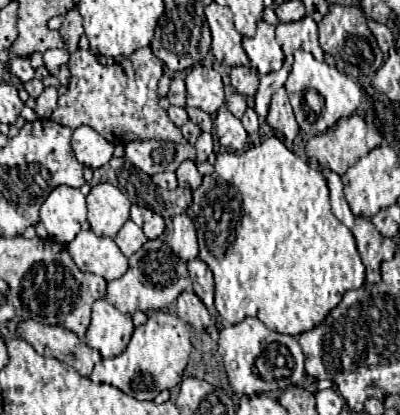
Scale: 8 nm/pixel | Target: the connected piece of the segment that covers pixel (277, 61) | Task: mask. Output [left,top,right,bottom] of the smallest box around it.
[243,21,283,75]

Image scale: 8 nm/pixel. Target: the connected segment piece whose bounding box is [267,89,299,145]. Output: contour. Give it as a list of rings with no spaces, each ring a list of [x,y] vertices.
[[[279,89],[273,99],[271,99],[271,107],[269,107],[269,115],[267,115],[267,123],[277,129],[279,133],[285,135],[285,143],[291,145],[293,139],[297,136],[299,125],[295,119],[289,97],[285,93],[285,89]]]

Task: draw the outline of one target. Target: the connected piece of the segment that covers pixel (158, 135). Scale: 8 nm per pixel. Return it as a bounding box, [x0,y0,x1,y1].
[51,47,185,145]

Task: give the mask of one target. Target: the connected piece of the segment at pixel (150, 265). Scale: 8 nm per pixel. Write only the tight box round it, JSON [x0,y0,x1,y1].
[105,239,191,315]

